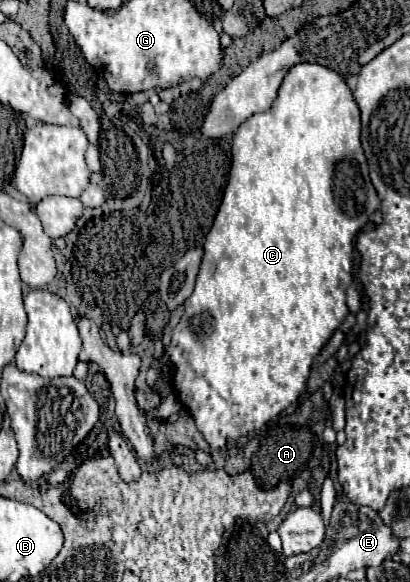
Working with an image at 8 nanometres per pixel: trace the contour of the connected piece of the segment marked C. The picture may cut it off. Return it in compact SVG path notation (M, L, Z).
M299 63L291 67L291 71L285 75L281 83L281 89L273 107L265 113L251 115L233 135L233 163L231 163L229 183L225 187L221 207L217 211L217 217L205 241L205 255L203 255L203 263L197 275L195 291L185 301L185 313L181 321L177 323L177 327L173 329L171 345L167 347L169 359L175 366L174 391L182 406L189 409L191 417L195 419L197 429L201 431L203 439L209 443L211 449L219 449L227 453L227 441L237 441L249 431L263 427L271 417L279 415L283 409L295 403L307 387L313 359L319 355L323 345L331 339L335 329L349 315L349 309L345 305L345 289L351 283L353 239L357 237L361 227L369 221L369 215L379 207L379 197L369 179L367 161L361 149L359 135L361 135L359 107L347 83L343 81L339 73L321 65L311 65L311 63Z

